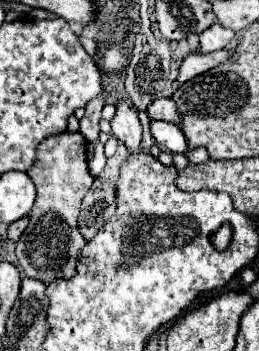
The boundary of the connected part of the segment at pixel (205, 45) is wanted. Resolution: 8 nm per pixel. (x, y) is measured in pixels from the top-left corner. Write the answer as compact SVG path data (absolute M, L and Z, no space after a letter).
M214 22L212 28L206 28L202 34L200 34L200 48L202 52L214 52L214 50L222 50L226 46L230 46L232 38L236 34L228 28L224 28L222 24Z

